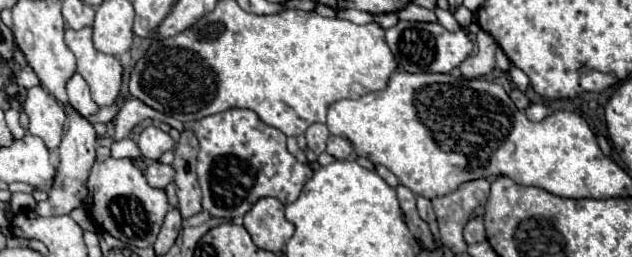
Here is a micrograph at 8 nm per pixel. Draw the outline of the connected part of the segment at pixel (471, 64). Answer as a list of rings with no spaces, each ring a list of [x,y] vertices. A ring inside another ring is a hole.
[[[485,31],[477,33],[477,45],[479,45],[479,53],[477,55],[469,55],[463,65],[460,65],[460,71],[463,77],[473,79],[473,77],[483,77],[489,71],[495,69],[495,51],[497,51],[497,43],[493,41],[493,37]]]

